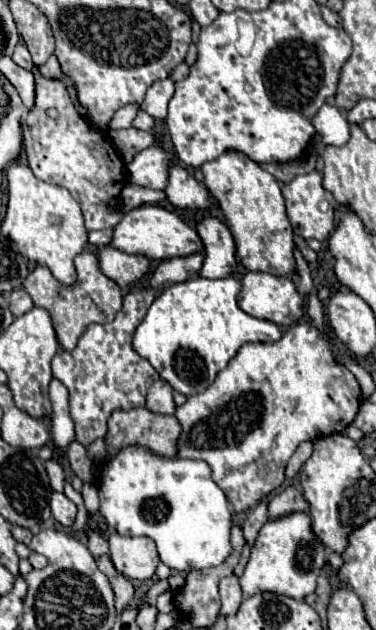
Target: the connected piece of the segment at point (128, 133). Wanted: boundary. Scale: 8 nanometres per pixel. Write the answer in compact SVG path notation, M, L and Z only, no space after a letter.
M133 127L109 131L109 139L115 145L115 149L121 153L125 163L129 163L137 153L153 145L153 135L149 131L139 131Z

